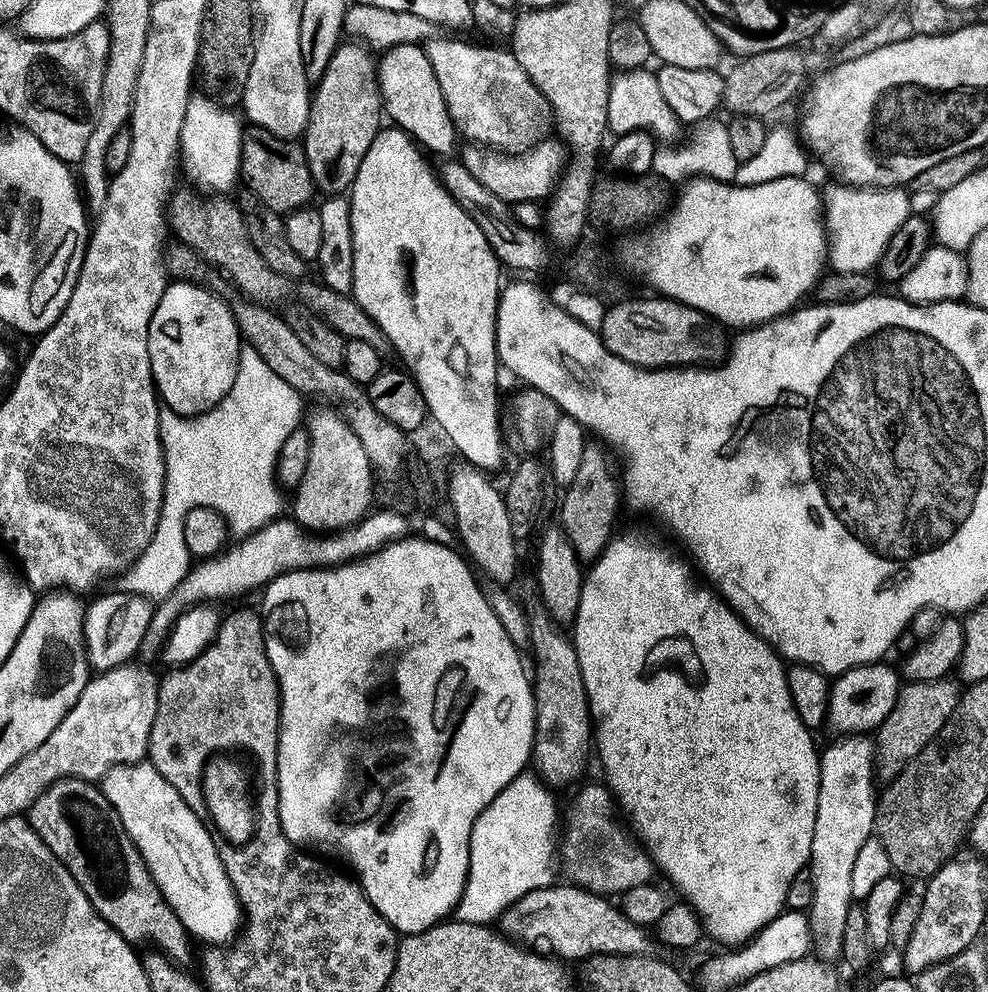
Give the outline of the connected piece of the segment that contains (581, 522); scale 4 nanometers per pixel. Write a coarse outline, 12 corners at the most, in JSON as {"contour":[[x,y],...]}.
{"contour":[[585,443],[558,517],[581,562],[614,536],[622,484],[607,447]]}

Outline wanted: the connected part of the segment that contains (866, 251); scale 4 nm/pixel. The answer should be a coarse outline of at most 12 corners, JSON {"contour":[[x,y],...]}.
{"contour":[[903,187],[822,192],[833,272],[872,272],[913,211]]}

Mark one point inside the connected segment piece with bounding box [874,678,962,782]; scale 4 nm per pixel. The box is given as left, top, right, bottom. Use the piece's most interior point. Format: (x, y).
(922, 708)

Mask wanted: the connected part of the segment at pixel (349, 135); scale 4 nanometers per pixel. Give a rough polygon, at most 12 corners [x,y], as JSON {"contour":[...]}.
{"contour":[[341,42],[302,147],[321,193],[351,189],[382,130],[377,57]]}

